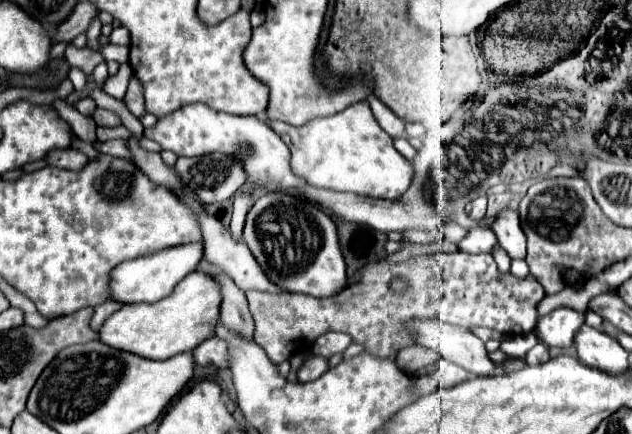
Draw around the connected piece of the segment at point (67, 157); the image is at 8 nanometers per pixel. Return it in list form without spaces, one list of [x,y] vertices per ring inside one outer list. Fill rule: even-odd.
[[[68,147],[68,149],[62,149],[62,151],[52,151],[46,161],[54,167],[70,169],[70,171],[78,171],[78,169],[88,165],[88,157],[74,147]]]

